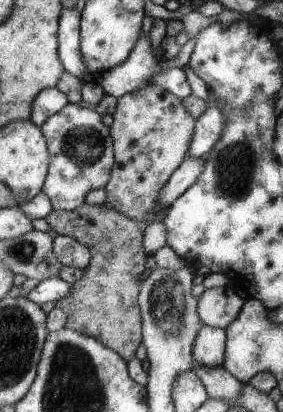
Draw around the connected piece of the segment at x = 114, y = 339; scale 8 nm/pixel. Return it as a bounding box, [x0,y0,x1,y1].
[45,203,149,361]

